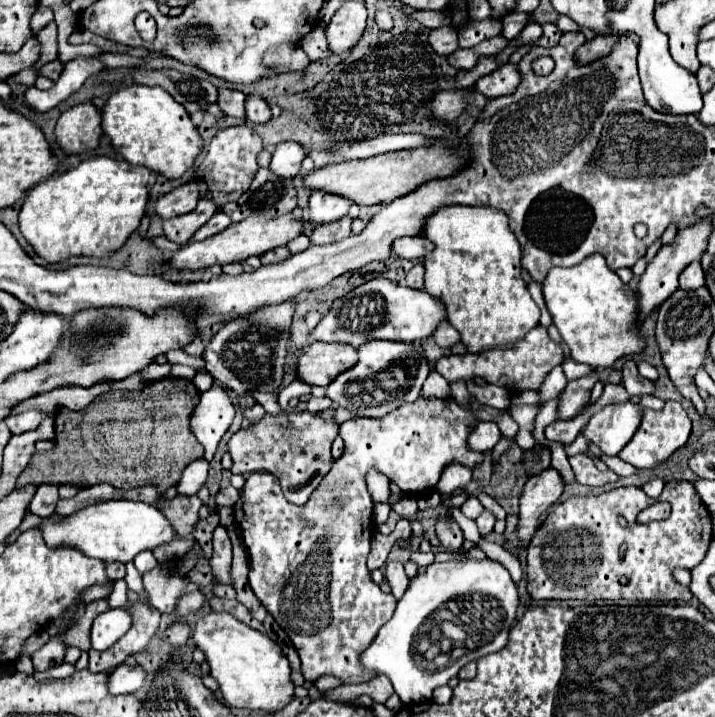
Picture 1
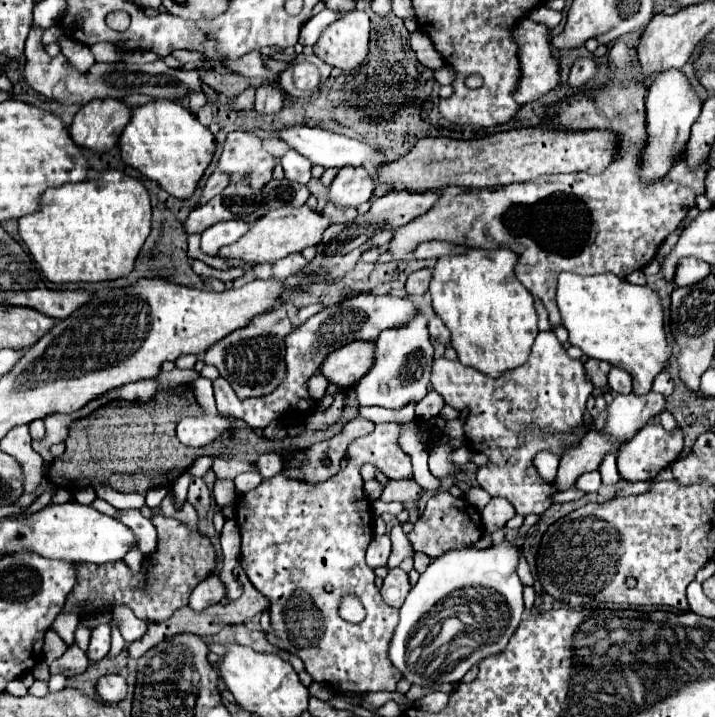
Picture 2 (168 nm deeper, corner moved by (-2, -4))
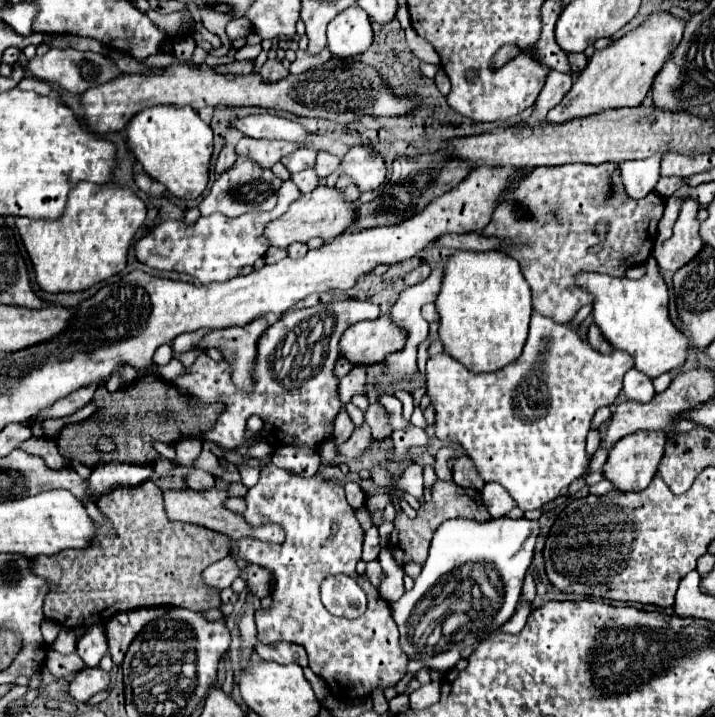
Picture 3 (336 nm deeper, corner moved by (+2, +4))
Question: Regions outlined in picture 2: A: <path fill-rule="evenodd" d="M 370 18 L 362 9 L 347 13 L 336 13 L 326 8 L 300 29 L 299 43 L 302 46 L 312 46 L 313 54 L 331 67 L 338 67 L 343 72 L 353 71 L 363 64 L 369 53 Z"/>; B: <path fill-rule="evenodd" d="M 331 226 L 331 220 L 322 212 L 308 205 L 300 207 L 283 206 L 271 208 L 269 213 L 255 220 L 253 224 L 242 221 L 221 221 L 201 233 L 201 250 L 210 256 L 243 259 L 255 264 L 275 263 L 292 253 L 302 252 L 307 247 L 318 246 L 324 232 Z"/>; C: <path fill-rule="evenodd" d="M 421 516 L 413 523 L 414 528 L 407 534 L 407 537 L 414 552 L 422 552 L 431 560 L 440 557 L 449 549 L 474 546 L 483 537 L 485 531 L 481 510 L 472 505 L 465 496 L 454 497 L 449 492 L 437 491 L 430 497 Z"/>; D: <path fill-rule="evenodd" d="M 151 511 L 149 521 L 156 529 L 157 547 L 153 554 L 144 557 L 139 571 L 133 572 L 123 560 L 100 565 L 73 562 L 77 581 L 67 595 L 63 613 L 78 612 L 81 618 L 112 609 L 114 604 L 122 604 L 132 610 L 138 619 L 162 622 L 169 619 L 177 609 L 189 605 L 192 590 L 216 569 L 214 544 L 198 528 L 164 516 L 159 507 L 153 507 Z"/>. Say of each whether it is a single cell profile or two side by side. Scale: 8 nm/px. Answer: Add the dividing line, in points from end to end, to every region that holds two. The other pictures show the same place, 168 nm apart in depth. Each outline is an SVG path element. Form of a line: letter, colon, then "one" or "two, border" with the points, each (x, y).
A: two, border (342, 14), (319, 35), (312, 46)
B: two, border (251, 224), (250, 228), (243, 235), (234, 242), (224, 245), (218, 254)
C: one
D: one

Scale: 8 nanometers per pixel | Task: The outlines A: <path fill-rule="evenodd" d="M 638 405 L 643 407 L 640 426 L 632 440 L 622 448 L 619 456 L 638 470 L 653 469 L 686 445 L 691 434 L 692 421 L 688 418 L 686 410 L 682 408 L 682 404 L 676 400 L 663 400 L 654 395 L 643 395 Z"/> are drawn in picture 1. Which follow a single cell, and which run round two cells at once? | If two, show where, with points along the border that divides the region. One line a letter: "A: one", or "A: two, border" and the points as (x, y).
A: two, border (665, 400), (658, 410), (648, 407), (643, 409)

